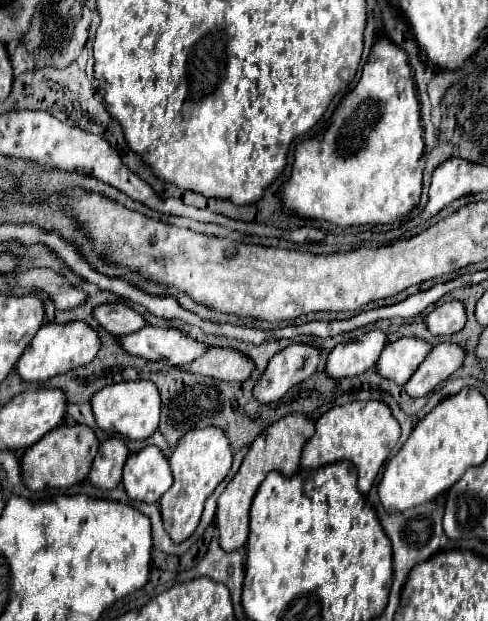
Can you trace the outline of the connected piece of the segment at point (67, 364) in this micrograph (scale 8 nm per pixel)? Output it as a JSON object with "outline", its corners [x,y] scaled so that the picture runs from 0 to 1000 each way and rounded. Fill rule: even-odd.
{"outline":[[[137,519],[137,522],[88,522],[76,535],[76,541],[64,548],[59,560],[51,560],[35,599],[55,615],[80,615],[96,612],[105,605],[141,599],[150,593],[182,586],[207,560],[207,548],[199,535],[178,519]]]}

